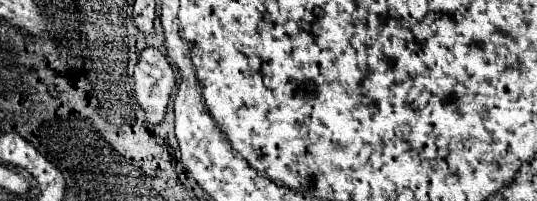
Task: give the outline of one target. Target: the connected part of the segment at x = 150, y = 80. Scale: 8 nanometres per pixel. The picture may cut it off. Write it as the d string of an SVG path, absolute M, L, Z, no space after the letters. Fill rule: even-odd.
M146 47L134 67L134 83L136 99L146 111L146 119L154 125L160 123L176 85L176 75L168 57L156 47Z

